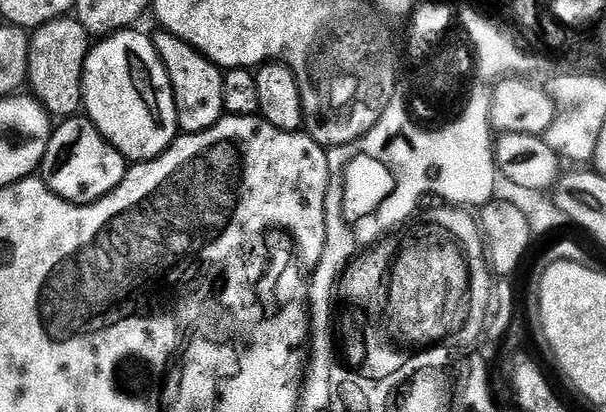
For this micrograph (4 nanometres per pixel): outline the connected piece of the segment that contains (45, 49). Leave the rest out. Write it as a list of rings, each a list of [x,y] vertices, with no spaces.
[[[60,18],[42,24],[30,33],[27,79],[35,99],[52,117],[70,118],[83,108],[83,71],[87,53],[93,47],[92,37],[74,18]]]

